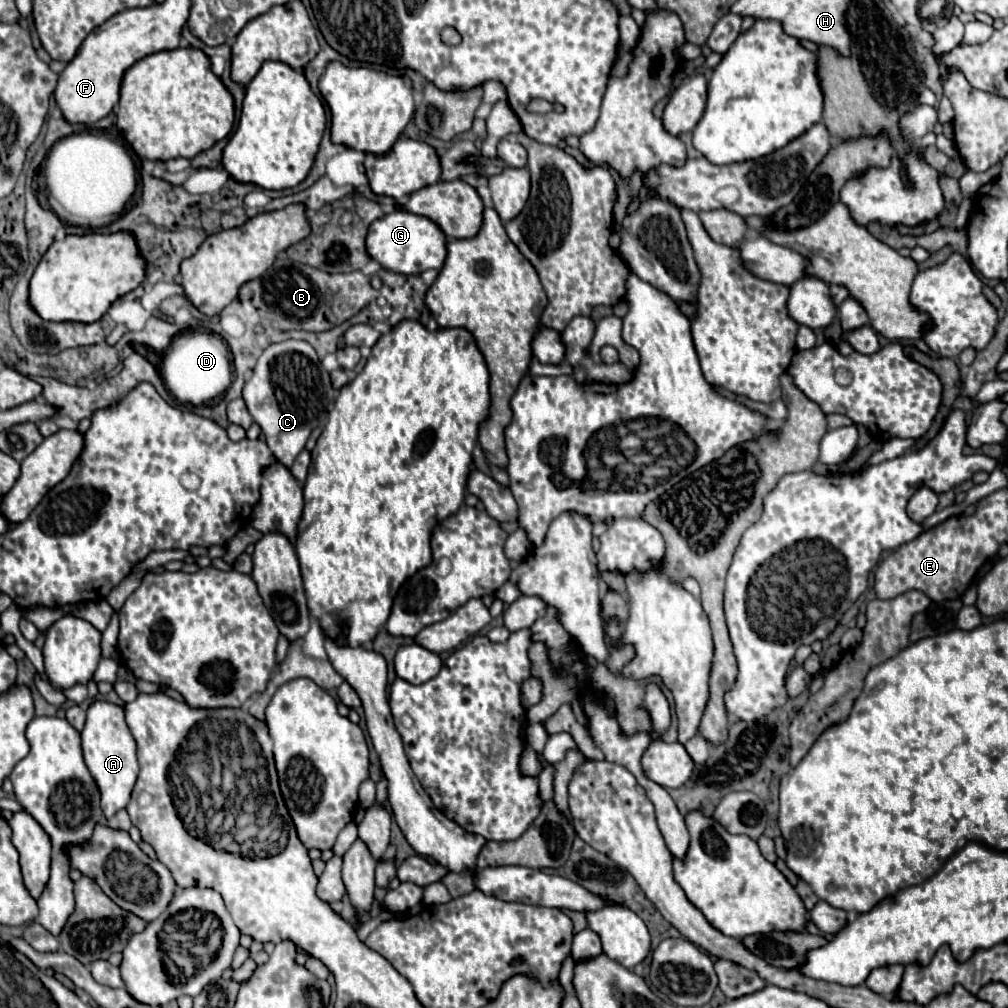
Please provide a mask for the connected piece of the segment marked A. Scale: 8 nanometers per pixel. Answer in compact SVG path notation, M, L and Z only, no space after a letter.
M95 699L87 707L87 721L81 731L81 741L85 763L101 791L101 809L105 817L111 817L119 809L125 809L125 805L129 803L129 795L139 771L135 757L135 739L125 723L123 707L105 699Z

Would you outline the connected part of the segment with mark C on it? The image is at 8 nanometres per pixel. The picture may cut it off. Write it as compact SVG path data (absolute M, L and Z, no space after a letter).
M307 341L271 343L253 369L253 377L243 385L243 399L253 421L261 427L275 459L291 469L299 451L303 451L307 437L315 427L327 421L329 407L335 401L329 373L321 365L315 349Z

